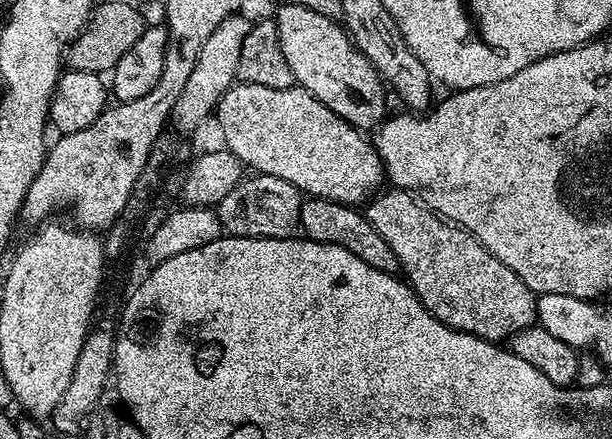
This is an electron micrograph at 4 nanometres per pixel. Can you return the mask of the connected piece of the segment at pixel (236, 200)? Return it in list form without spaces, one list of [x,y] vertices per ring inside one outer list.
[[[255,174],[243,178],[236,189],[232,189],[232,193],[228,193],[228,197],[218,203],[216,210],[226,235],[249,239],[289,239],[299,230],[298,218],[303,202],[303,192],[288,181],[280,181],[280,177],[271,175]]]

